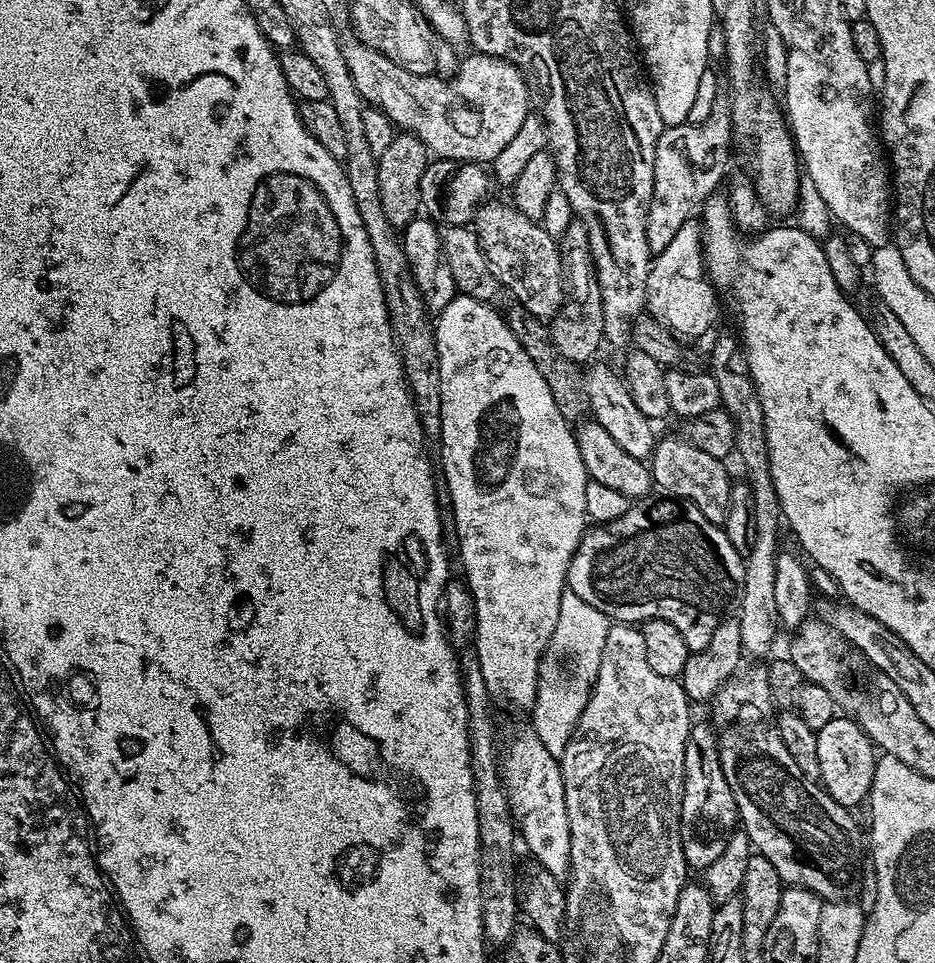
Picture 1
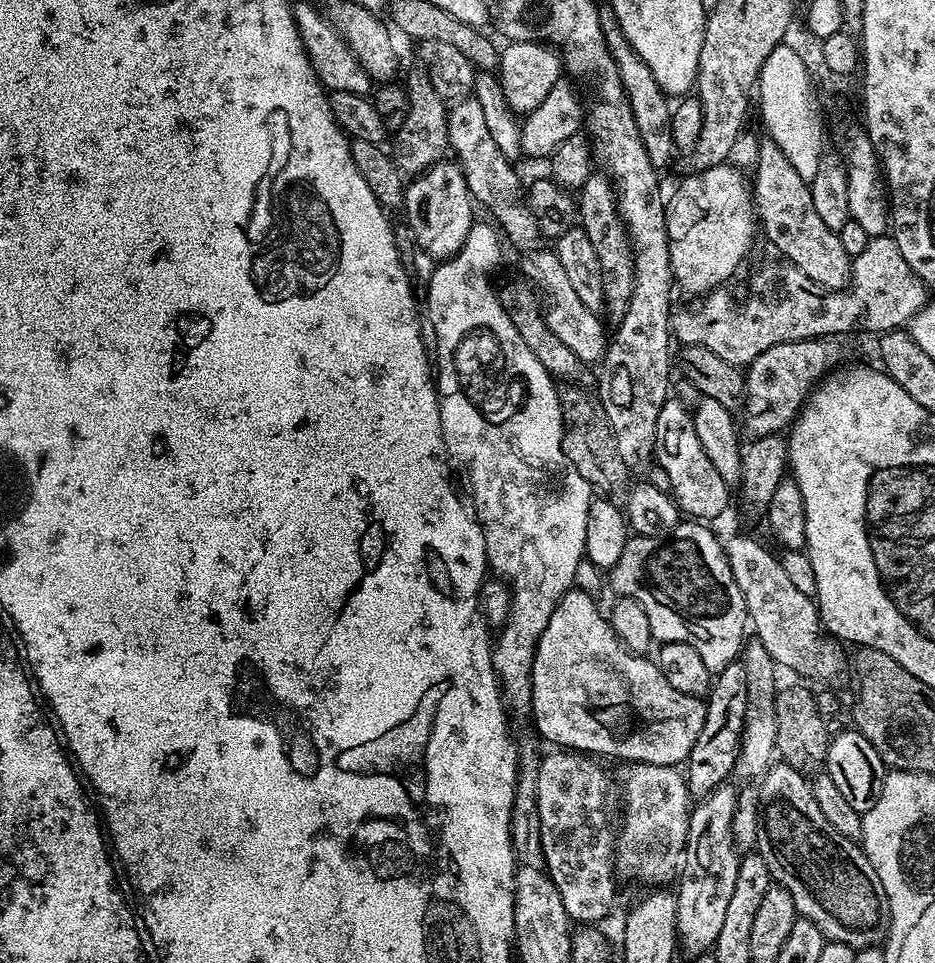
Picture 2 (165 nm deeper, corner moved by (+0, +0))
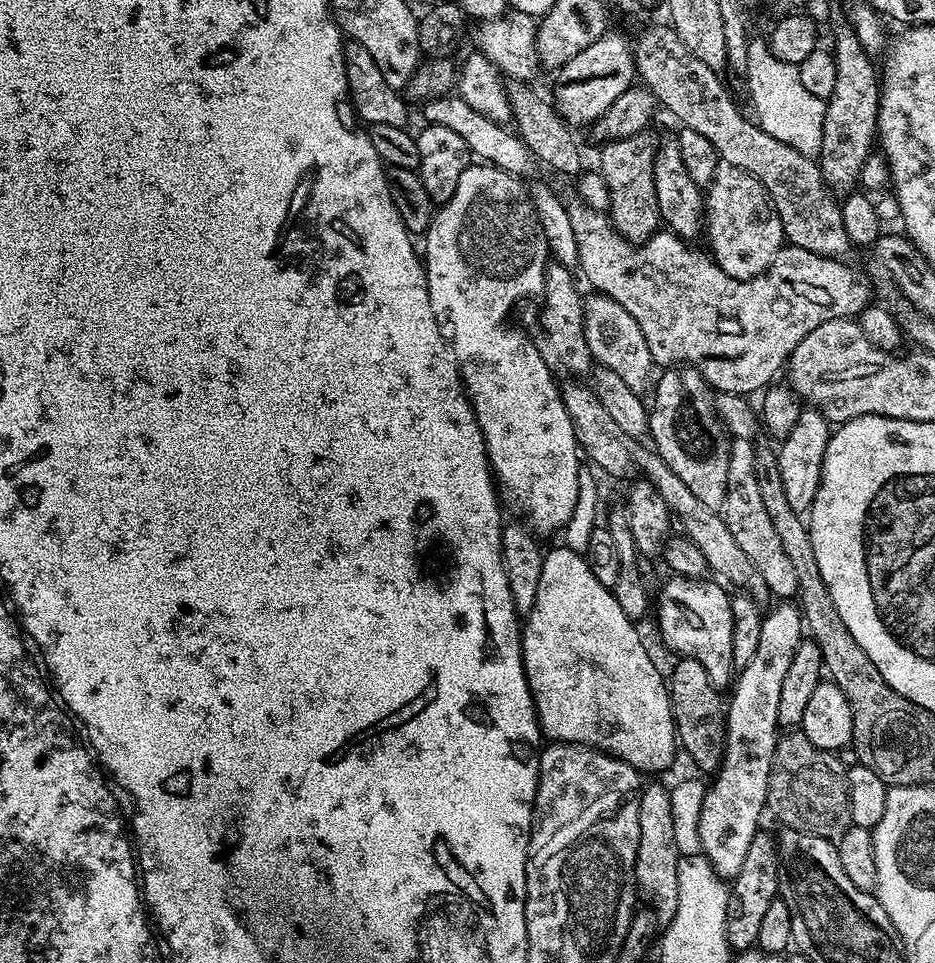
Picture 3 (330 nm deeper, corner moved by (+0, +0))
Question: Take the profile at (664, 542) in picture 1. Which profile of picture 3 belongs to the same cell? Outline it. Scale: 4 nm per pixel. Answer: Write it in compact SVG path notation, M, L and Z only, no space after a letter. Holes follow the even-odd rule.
M672 578L672 581L660 592L660 601L655 601L654 616L660 623L660 636L664 644L680 658L697 660L706 666L710 674L710 682L715 688L724 690L733 683L734 669L732 666L732 596L724 593L725 585L712 578L685 579Z

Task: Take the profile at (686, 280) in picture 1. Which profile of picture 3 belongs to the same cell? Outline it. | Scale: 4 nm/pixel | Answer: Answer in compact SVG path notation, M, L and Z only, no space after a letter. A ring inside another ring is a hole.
M723 161L705 193L704 232L716 264L740 281L764 272L785 239L779 215L762 182L750 172Z

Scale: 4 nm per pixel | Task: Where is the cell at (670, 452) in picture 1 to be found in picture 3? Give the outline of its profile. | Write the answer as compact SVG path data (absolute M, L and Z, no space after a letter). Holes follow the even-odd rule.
M668 366L661 372L664 373L661 374L660 381L655 381L651 393L652 404L650 400L648 414L648 431L654 451L664 459L666 466L670 466L670 470L674 470L674 474L678 474L678 478L682 478L682 482L686 482L686 487L690 494L694 494L694 498L711 508L723 509L726 502L726 470L730 466L729 452L732 446L729 432L716 412L713 389L709 388L698 369L691 366Z

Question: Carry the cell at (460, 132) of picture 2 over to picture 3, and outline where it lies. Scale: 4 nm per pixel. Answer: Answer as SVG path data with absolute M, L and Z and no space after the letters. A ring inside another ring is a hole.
M552 262L549 263L546 270L546 278L544 279L544 290L542 293L542 301L544 300L544 309L540 312L540 328L544 331L544 344L542 340L542 347L540 353L546 362L546 366L552 372L552 375L557 378L584 378L584 375L591 373L594 368L594 359L591 354L590 346L586 342L586 326L584 325L584 299L576 289L576 280L573 269L566 266Z

